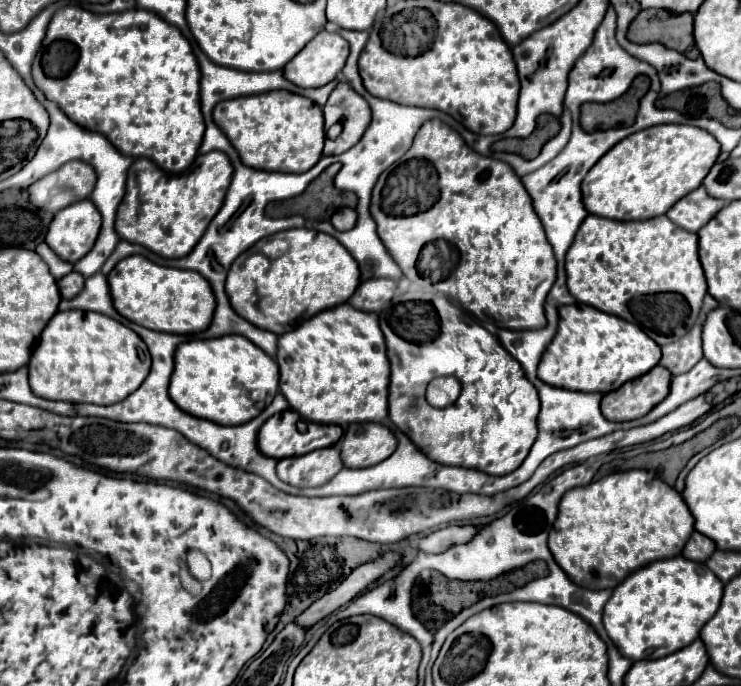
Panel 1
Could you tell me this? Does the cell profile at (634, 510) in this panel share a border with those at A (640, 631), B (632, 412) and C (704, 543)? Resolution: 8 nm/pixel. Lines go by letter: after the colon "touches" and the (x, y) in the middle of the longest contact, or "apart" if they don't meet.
A: touches (645, 565)
B: apart
C: touches (685, 542)

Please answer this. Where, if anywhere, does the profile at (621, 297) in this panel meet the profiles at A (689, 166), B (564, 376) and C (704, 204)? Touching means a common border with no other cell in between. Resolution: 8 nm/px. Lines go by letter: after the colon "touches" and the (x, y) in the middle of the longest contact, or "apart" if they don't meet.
A: touches (626, 220)
B: touches (623, 319)
C: touches (678, 225)

